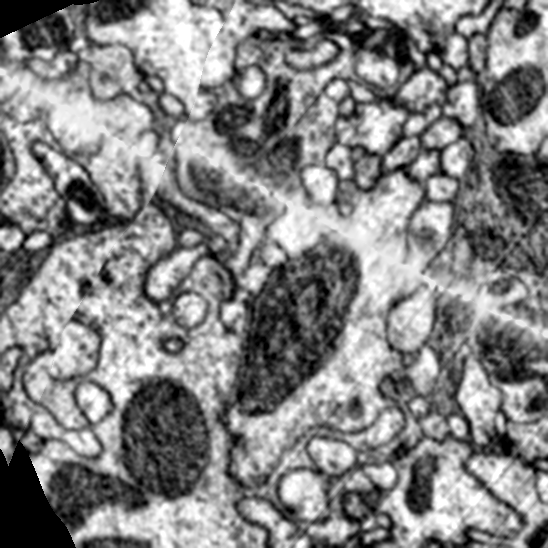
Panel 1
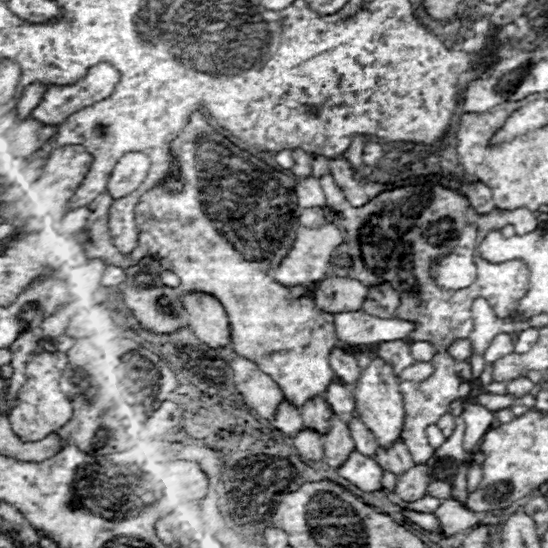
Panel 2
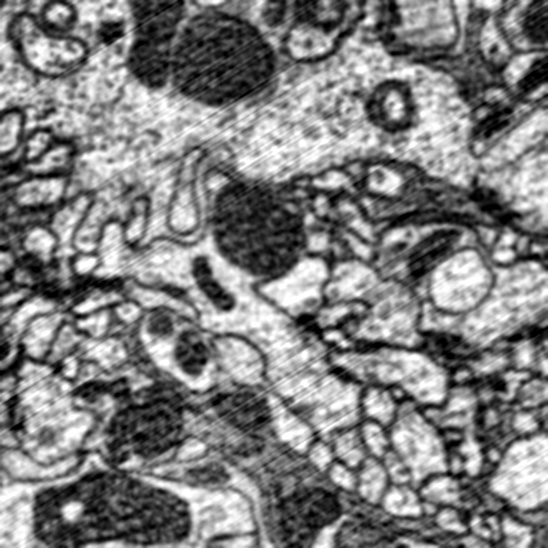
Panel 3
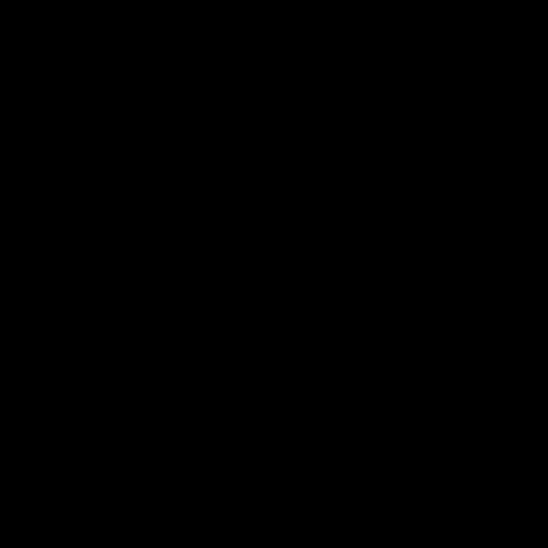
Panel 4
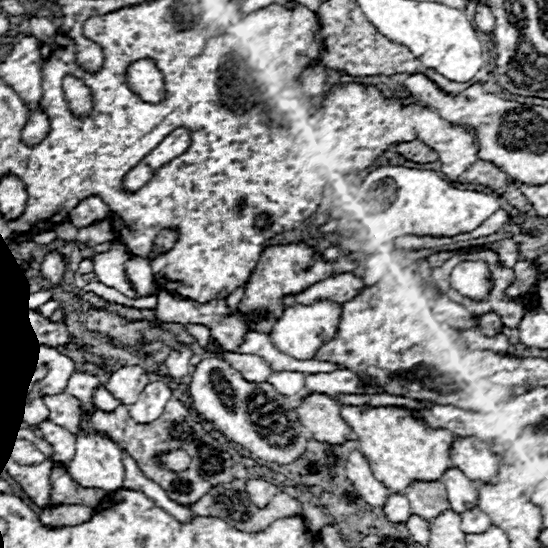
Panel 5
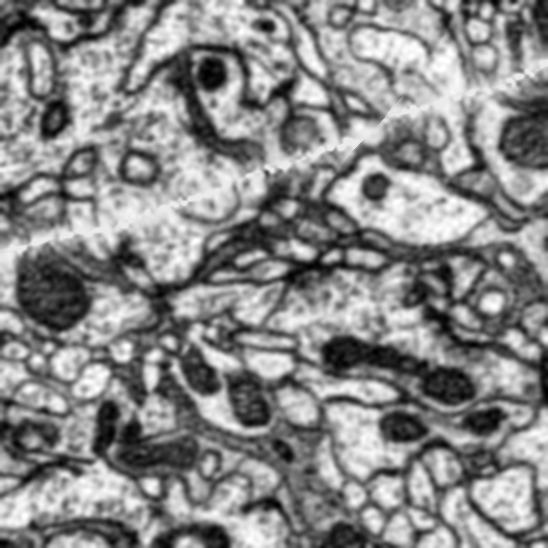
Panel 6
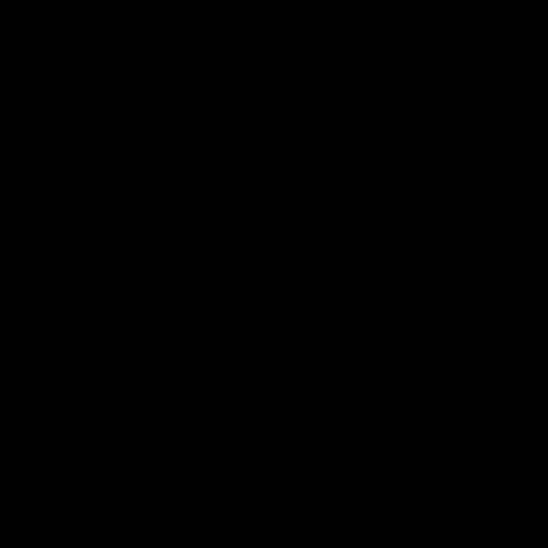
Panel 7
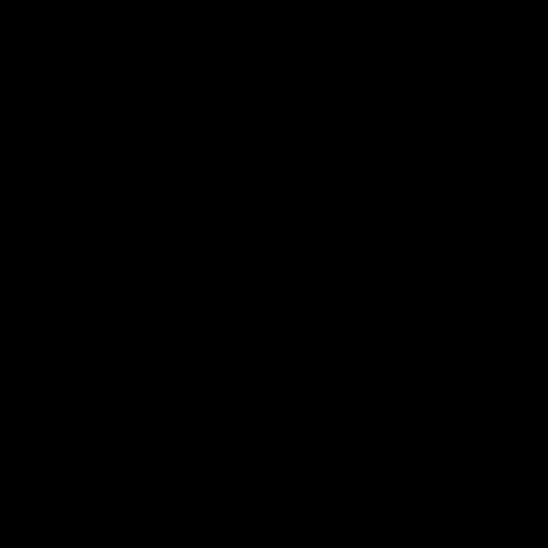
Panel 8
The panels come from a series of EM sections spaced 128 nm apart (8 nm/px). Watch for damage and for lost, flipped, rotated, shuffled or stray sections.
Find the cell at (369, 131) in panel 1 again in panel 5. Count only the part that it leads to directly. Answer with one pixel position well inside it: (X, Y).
(506, 501)

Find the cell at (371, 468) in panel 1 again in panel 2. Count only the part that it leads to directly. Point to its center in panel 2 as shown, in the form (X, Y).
(74, 222)

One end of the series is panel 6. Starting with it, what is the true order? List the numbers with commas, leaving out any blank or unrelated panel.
6, 5, 3, 2, 1

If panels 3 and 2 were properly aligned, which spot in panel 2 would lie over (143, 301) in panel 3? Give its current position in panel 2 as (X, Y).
(126, 267)

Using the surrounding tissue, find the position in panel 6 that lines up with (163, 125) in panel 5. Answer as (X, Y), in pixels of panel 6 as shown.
(119, 107)

